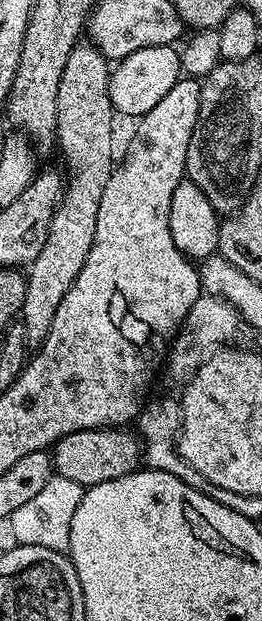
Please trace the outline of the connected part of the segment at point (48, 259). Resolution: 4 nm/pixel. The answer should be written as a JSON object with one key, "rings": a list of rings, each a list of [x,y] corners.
{"rings":[[[78,41],[68,53],[68,59],[64,65],[64,71],[60,73],[58,89],[58,143],[63,151],[70,155],[70,167],[74,170],[74,180],[69,180],[68,190],[60,204],[60,208],[54,213],[54,220],[50,226],[48,241],[44,243],[44,249],[34,258],[34,262],[28,267],[28,280],[26,282],[26,296],[22,306],[21,320],[26,326],[26,338],[30,341],[41,341],[46,338],[48,329],[52,325],[52,317],[64,301],[68,289],[76,281],[88,253],[92,249],[92,241],[96,235],[96,213],[100,209],[100,197],[102,187],[110,179],[112,162],[110,163],[110,77],[111,64],[105,55],[93,42]]]}

